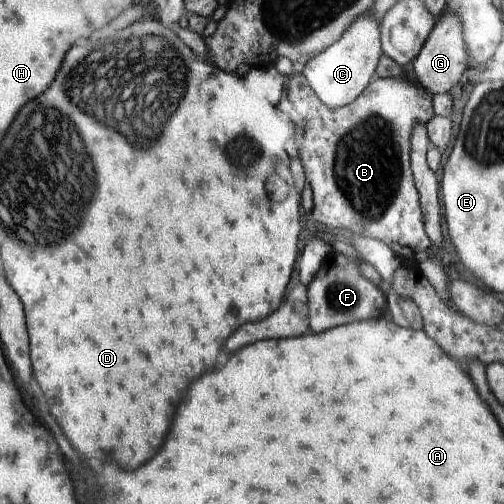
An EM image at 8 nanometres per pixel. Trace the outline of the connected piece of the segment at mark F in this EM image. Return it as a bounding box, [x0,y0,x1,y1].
[307,250,387,333]

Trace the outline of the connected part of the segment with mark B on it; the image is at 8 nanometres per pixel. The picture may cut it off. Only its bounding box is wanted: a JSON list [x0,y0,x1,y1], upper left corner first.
[286,74,435,263]

